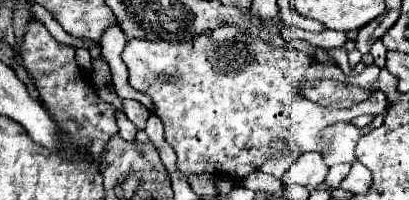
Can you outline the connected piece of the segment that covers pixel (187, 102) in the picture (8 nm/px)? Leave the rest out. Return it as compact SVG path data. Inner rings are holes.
M224 24L216 30L202 32L192 40L168 42L168 40L130 40L122 52L122 60L130 70L130 86L148 94L154 100L156 114L164 124L164 138L172 146L178 156L178 170L182 174L226 174L230 178L246 178L250 172L260 168L266 160L276 156L270 146L276 140L298 142L300 150L320 152L322 148L322 130L336 122L352 122L360 114L378 116L386 110L386 96L382 92L374 92L362 104L356 104L346 110L326 108L314 102L304 100L292 86L296 80L306 78L334 78L358 86L370 86L376 80L380 68L376 64L366 66L366 70L358 76L346 76L338 66L328 64L312 64L312 58L286 52L286 48L276 48L270 42L258 38L250 30L242 30L232 24ZM160 74L172 74L174 82L160 82Z

